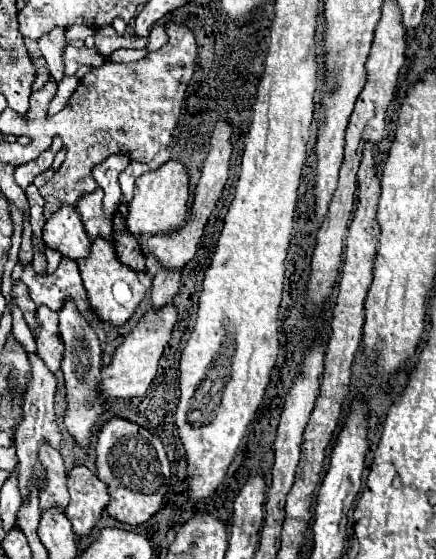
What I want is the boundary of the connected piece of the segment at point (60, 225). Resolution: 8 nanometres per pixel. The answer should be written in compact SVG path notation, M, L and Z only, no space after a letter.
M65 204L61 206L45 224L43 240L49 248L61 252L71 260L87 258L91 250L91 240L83 228L79 212Z

